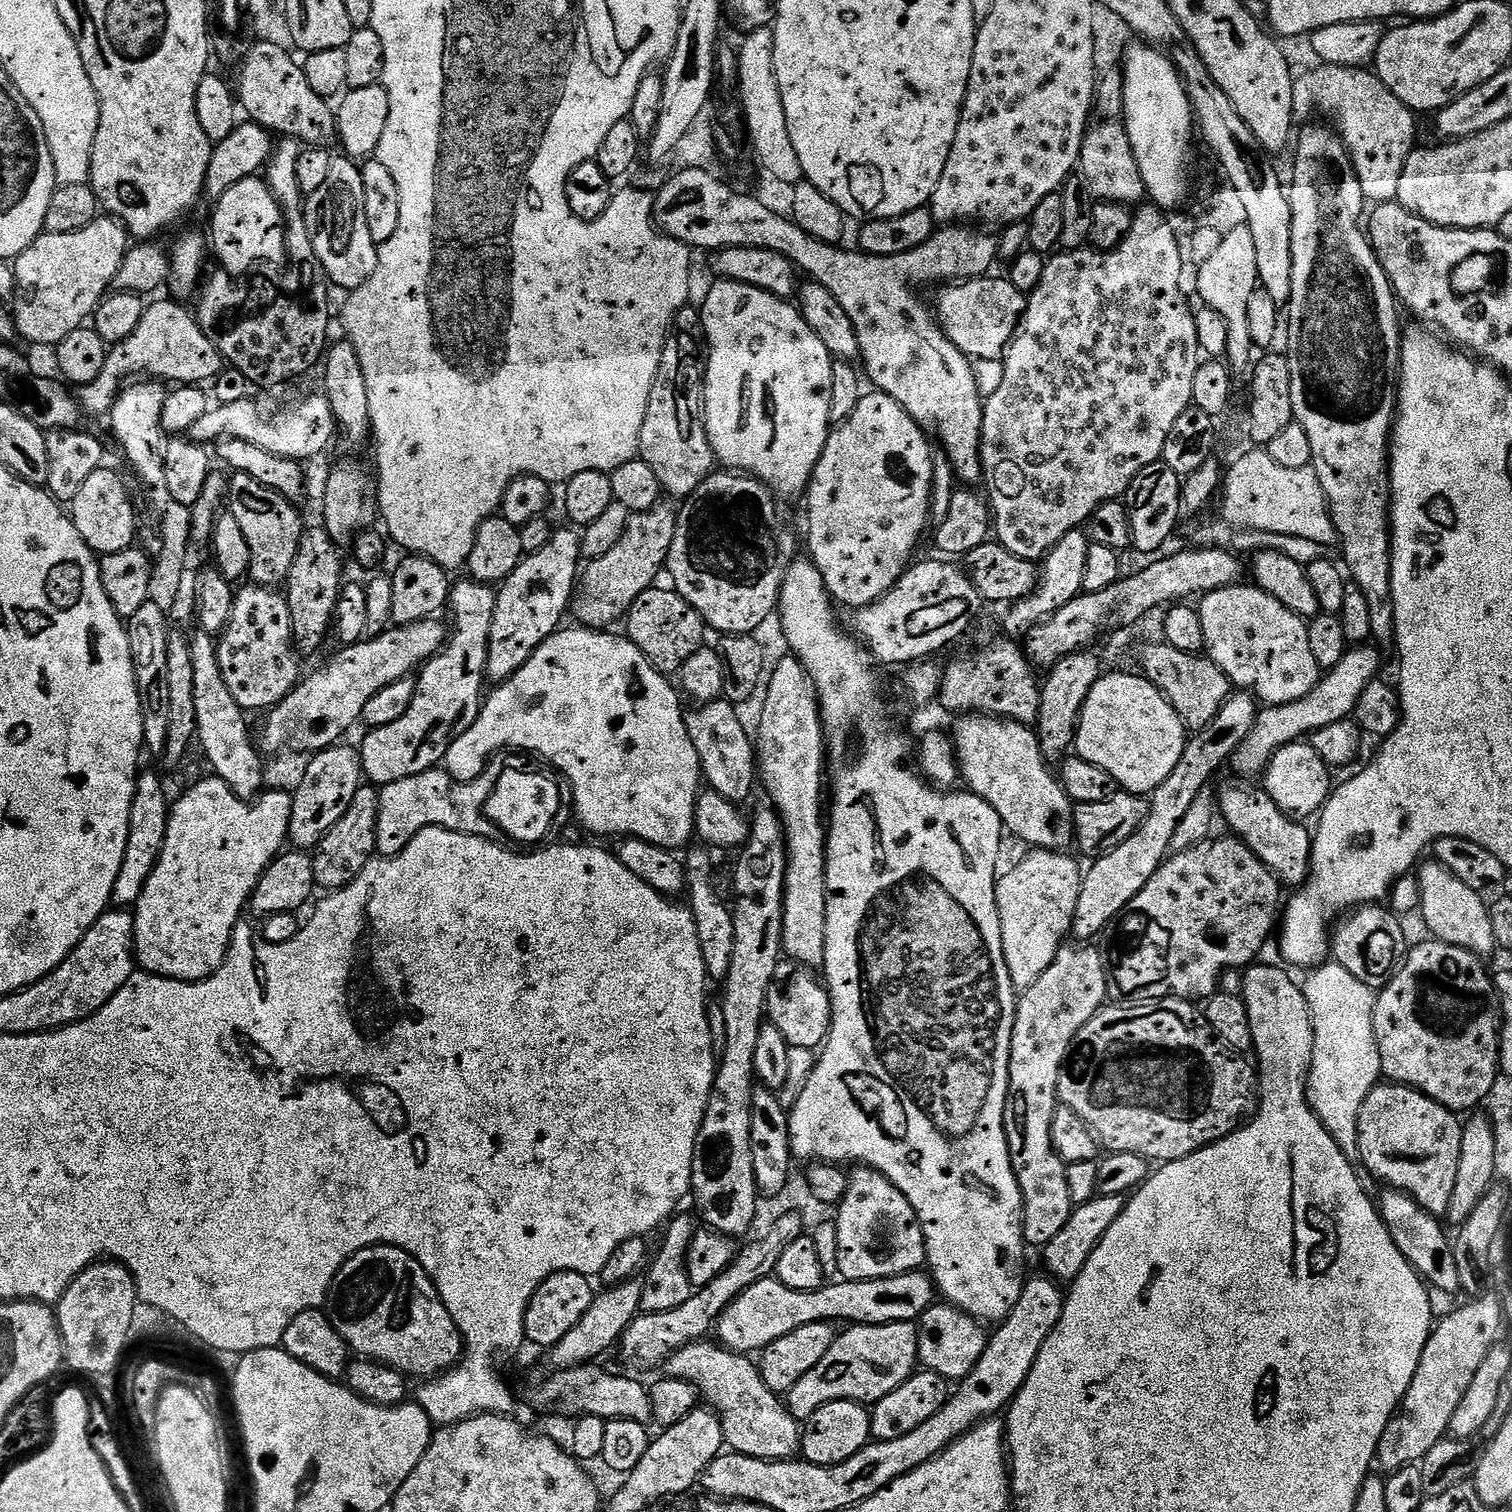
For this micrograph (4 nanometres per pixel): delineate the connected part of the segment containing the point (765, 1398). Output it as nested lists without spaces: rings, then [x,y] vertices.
[[[695,1342],[679,1348],[674,1355],[668,1357],[666,1370],[668,1376],[690,1382],[696,1388],[697,1393],[706,1399],[707,1407],[715,1412],[722,1422],[722,1434],[725,1445],[731,1451],[740,1452],[750,1458],[762,1458],[763,1460],[791,1460],[800,1452],[800,1437],[802,1435],[801,1421],[796,1420],[790,1414],[787,1403],[777,1393],[766,1386],[759,1367],[752,1364],[747,1355],[731,1352],[719,1343]]]

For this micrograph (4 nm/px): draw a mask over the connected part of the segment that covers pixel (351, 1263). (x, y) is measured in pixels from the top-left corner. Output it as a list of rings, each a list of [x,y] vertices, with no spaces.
[[[375,1244],[373,1248],[363,1248],[361,1252],[350,1257],[334,1278],[326,1308],[331,1315],[334,1330],[342,1334],[349,1349],[357,1357],[397,1368],[405,1377],[435,1378],[441,1372],[455,1368],[463,1357],[464,1337],[454,1318],[450,1318],[450,1310],[442,1302],[426,1270],[422,1270],[419,1262],[401,1248]]]

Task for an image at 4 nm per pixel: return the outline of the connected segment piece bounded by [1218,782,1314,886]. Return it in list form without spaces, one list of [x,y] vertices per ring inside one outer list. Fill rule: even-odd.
[[[1251,783],[1232,784],[1218,792],[1218,812],[1224,815],[1233,837],[1242,840],[1244,845],[1276,875],[1281,885],[1299,886],[1308,879],[1312,867],[1313,833],[1304,829],[1305,825],[1292,820],[1264,792],[1263,787],[1251,788]]]

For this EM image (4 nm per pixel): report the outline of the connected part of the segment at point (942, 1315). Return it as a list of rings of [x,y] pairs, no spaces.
[[[947,1302],[933,1303],[927,1308],[918,1321],[918,1354],[919,1363],[925,1369],[938,1374],[943,1380],[959,1382],[965,1380],[978,1366],[982,1350],[986,1350],[989,1333],[984,1332],[985,1325],[962,1309]]]

